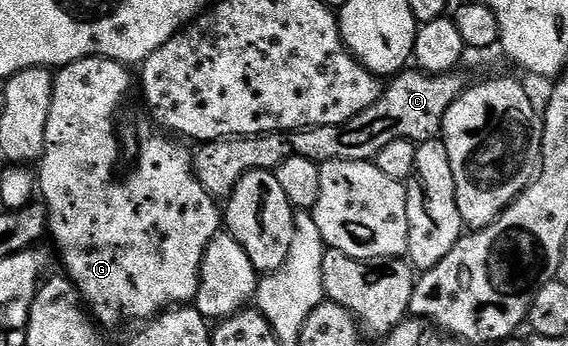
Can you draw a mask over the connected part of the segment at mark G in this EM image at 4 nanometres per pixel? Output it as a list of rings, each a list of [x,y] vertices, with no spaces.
[[[91,57],[95,59],[79,59],[68,67],[63,67],[55,75],[55,88],[53,89],[53,105],[49,109],[49,125],[45,125],[45,149],[43,158],[37,167],[37,191],[41,196],[41,202],[47,207],[47,226],[50,238],[55,238],[59,246],[59,255],[63,258],[63,267],[66,278],[71,280],[72,285],[79,290],[79,296],[90,314],[104,328],[115,327],[128,319],[134,325],[143,325],[156,318],[160,313],[174,309],[180,305],[194,304],[199,293],[199,274],[203,265],[205,251],[216,235],[220,234],[225,223],[225,215],[215,196],[210,195],[201,185],[201,181],[195,175],[195,160],[193,151],[187,147],[186,142],[172,137],[167,133],[158,133],[142,140],[139,145],[139,154],[134,160],[135,168],[128,173],[127,179],[115,179],[115,166],[121,160],[121,146],[117,134],[117,122],[115,114],[119,106],[127,99],[131,91],[131,75],[126,71],[124,64],[117,59],[105,59],[102,57]]]

